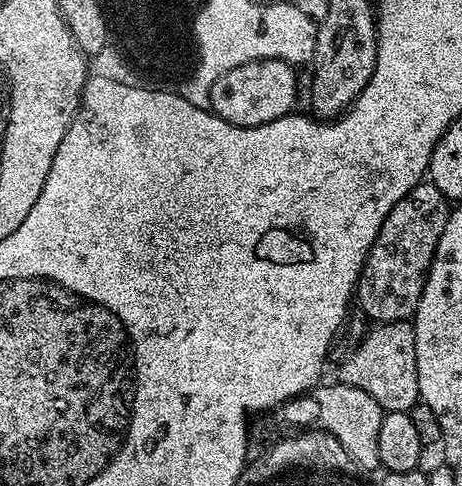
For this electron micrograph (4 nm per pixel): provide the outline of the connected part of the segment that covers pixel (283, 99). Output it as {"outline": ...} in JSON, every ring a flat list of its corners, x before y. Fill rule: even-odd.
{"outline":[[257,59,253,63,244,63,219,77,215,85,211,85,209,107,214,115,236,127,254,127,267,125,267,121,275,121,279,117,290,114,294,110,293,102,297,99,297,75,292,66,281,59]]}

